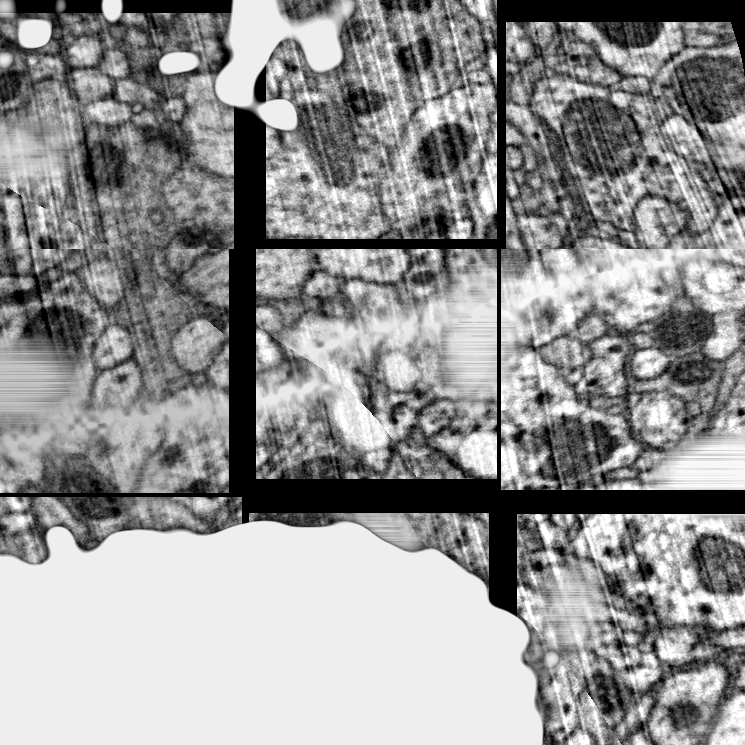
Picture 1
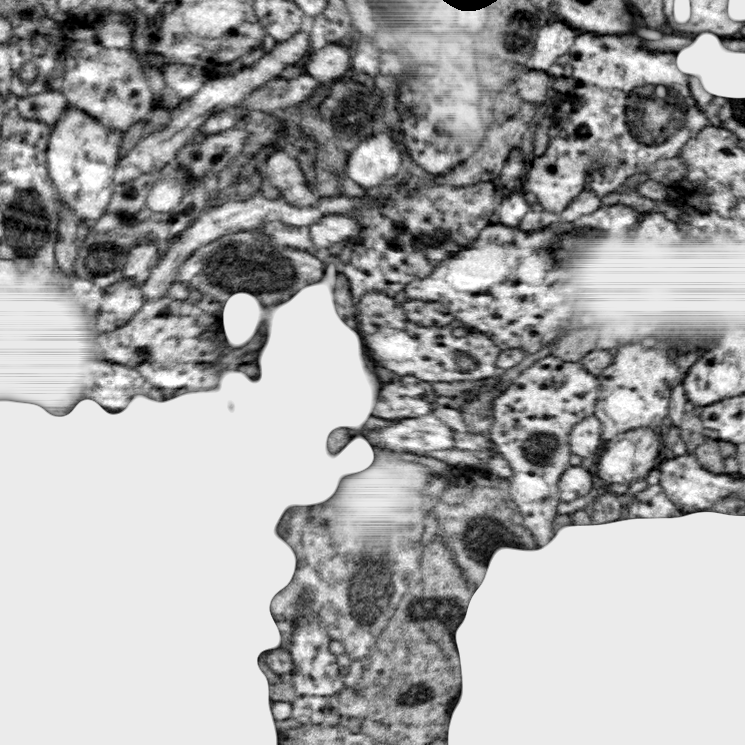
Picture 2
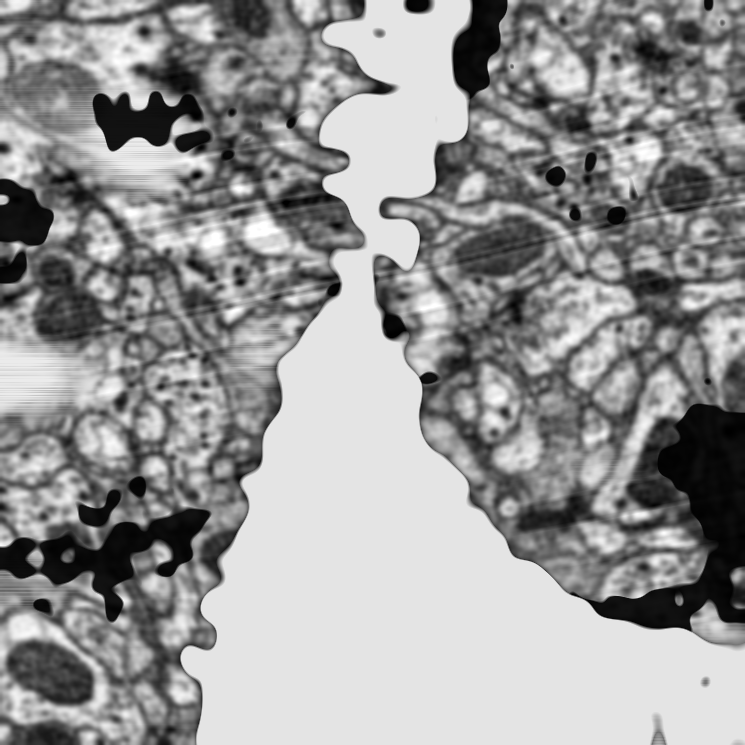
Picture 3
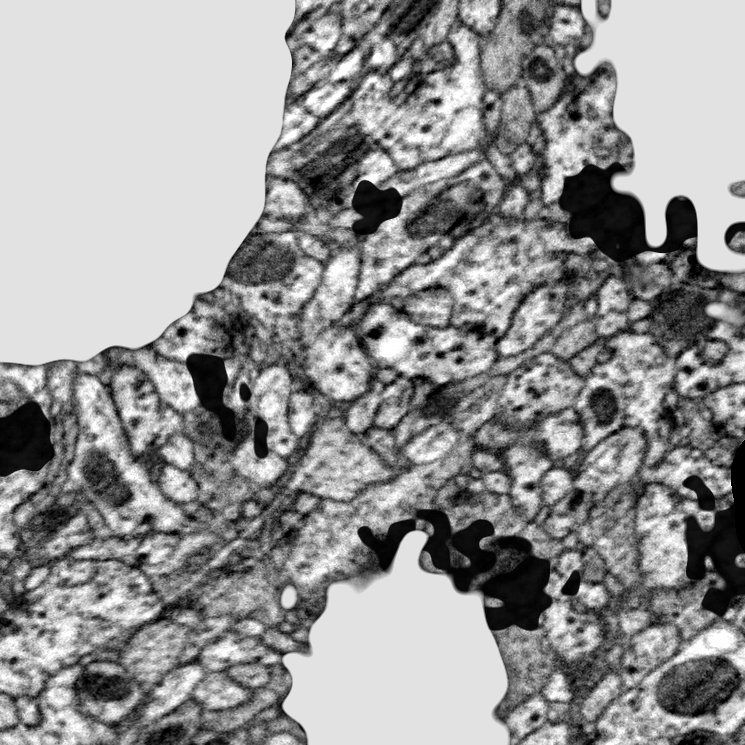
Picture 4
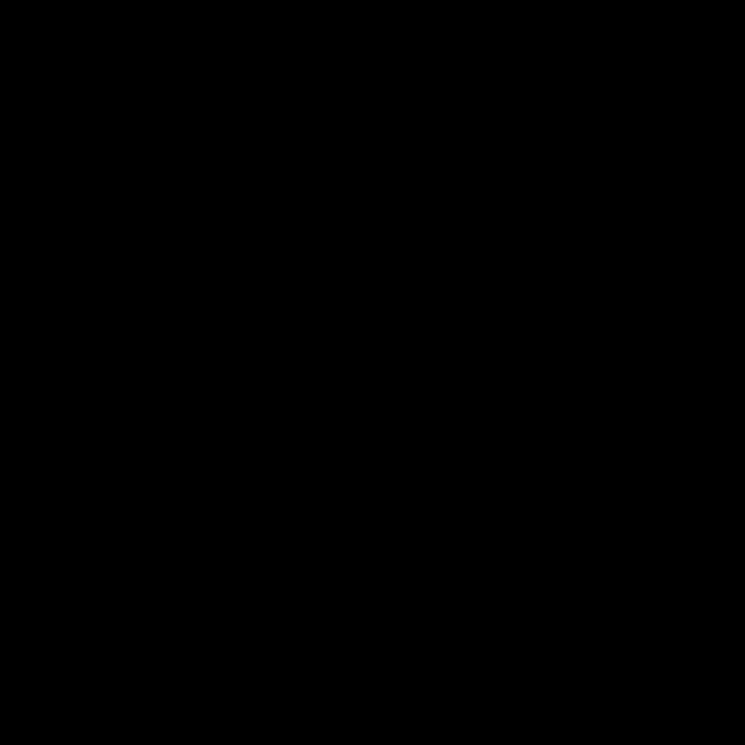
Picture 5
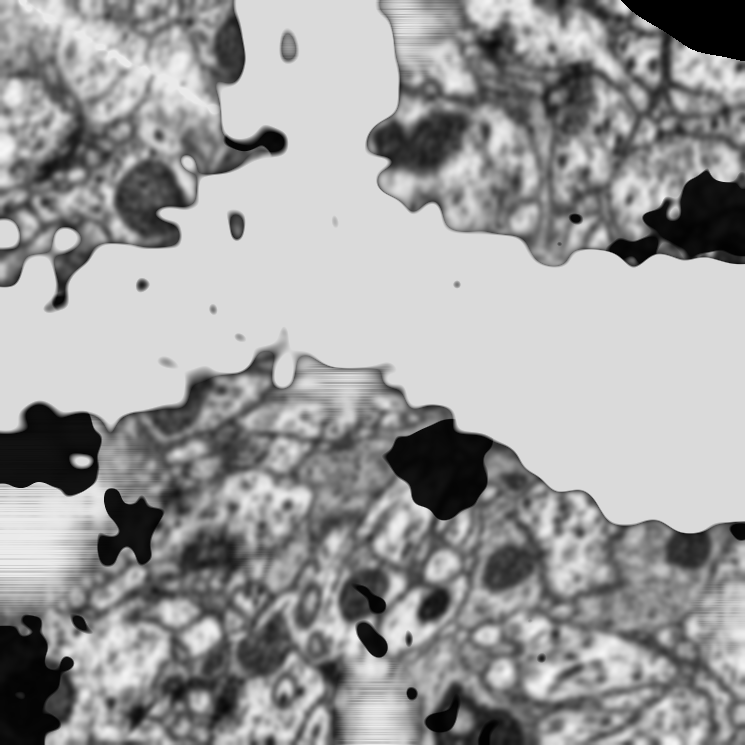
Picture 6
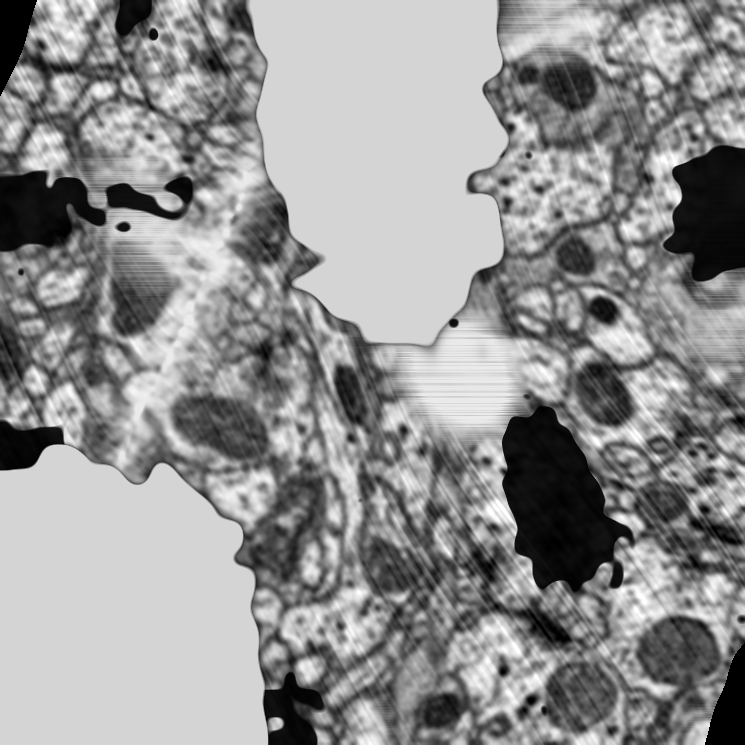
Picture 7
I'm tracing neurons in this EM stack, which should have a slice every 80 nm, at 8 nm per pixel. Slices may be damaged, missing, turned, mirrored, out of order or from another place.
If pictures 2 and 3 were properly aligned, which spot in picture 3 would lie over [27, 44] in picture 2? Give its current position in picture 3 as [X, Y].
[691, 63]

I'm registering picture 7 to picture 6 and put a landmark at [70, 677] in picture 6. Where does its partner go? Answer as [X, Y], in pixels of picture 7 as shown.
[660, 621]

